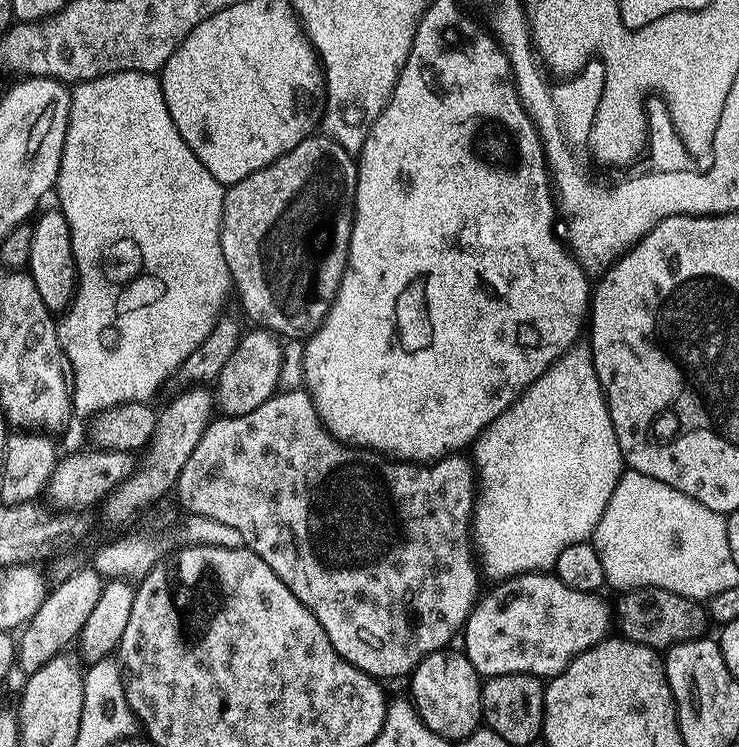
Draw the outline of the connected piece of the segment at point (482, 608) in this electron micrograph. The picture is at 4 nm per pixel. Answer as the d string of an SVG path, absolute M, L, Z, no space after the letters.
M529 572L497 583L493 588L496 589L489 596L481 600L479 597L462 629L462 651L484 678L502 674L530 674L541 678L557 676L575 656L605 639L609 635L608 627L614 624L613 609L612 612L608 609L603 595L570 590L570 586L563 584L555 574Z

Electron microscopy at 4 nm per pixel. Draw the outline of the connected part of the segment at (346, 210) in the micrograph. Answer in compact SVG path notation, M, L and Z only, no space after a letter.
M323 134L307 136L294 150L290 150L282 158L278 158L270 166L242 178L242 182L227 185L224 194L224 205L220 215L220 241L222 254L226 258L226 266L232 275L232 286L235 295L240 295L240 304L244 312L253 320L253 325L267 330L280 338L307 338L319 328L328 313L328 308L334 302L336 292L344 277L344 267L348 265L348 247L352 233L352 217L356 215L356 169L357 161L353 153L342 150L338 142L334 142Z

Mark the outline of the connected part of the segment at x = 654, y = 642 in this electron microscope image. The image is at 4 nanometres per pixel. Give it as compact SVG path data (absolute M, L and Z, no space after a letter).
M633 588L625 591L623 596L620 612L618 608L618 628L620 624L624 631L621 632L623 639L657 650L667 650L673 644L701 639L707 633L704 631L710 625L710 617L705 605L699 600L691 600L661 588Z

